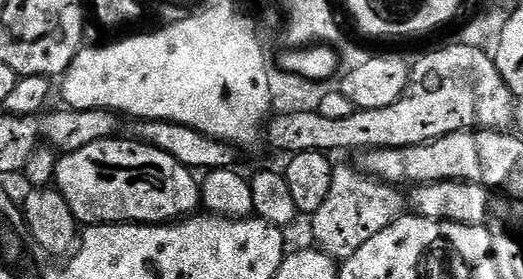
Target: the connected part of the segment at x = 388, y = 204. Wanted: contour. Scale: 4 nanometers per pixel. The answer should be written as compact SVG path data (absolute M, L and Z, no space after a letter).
M350 174L347 178L331 181L330 191L326 194L326 199L321 202L317 210L313 211L314 218L314 238L319 247L335 260L345 260L350 255L355 254L364 243L376 236L385 226L390 225L396 218L403 217L405 206L408 202L402 199L401 189L387 184L381 180L375 180L373 177L357 178L356 175Z

